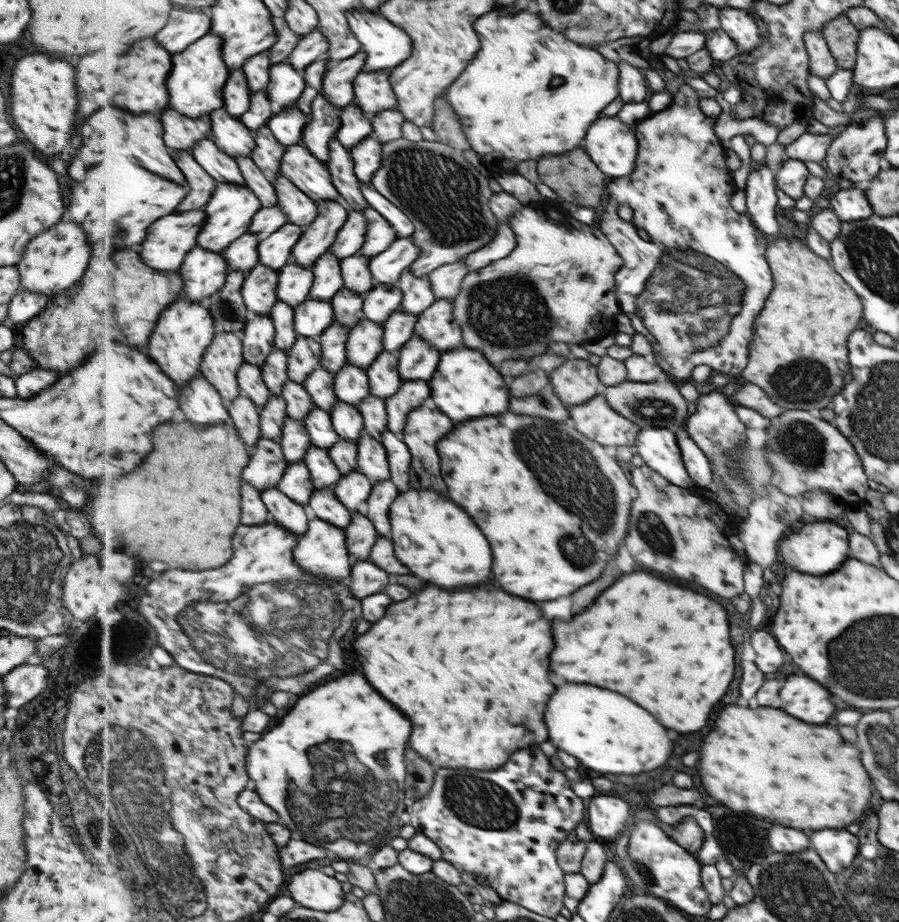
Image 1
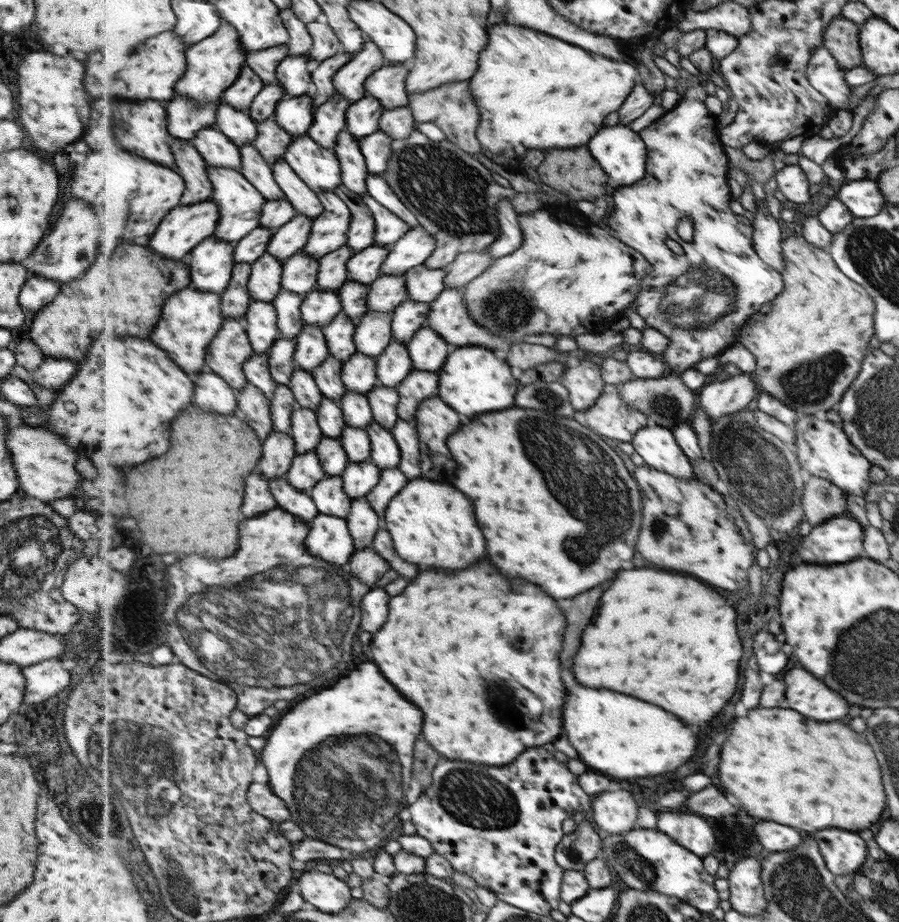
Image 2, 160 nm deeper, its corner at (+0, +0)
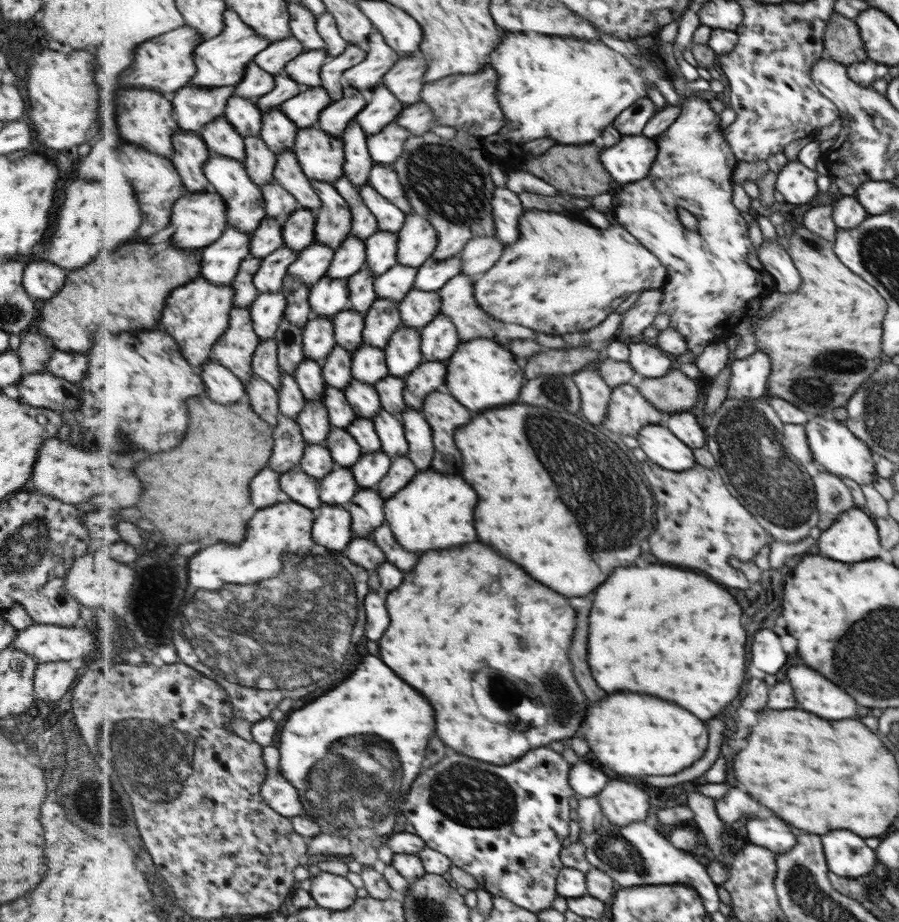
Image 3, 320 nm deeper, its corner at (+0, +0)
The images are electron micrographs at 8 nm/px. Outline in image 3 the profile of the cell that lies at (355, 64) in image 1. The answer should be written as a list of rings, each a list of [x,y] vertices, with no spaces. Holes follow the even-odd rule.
[[[374,30],[370,34],[367,58],[345,72],[345,82],[353,84],[359,92],[370,93],[383,85],[383,77],[399,62],[402,56],[385,40],[383,34]]]

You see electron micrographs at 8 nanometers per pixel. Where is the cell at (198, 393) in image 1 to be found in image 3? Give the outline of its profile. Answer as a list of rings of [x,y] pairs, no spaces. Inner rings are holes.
[[[213,360],[201,366],[199,370],[209,398],[224,405],[249,400],[246,384],[223,364]]]

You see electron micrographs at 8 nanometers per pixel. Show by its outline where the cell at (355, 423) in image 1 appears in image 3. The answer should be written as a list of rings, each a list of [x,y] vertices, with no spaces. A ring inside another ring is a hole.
[[[354,378],[344,391],[358,417],[373,419],[382,409],[380,394],[371,383]]]

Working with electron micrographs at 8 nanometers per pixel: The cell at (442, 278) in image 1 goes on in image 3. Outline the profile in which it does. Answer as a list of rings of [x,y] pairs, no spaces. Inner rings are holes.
[[[497,235],[473,238],[459,254],[463,261],[462,273],[478,278],[492,269],[504,253],[504,242]]]

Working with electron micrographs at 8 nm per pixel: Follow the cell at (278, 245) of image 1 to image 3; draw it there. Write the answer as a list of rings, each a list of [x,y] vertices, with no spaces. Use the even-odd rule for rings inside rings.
[[[299,208],[282,221],[286,246],[296,251],[307,248],[316,241],[316,212]]]

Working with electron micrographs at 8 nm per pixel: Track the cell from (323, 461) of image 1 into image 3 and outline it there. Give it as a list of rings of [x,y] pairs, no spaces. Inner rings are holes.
[[[332,426],[325,441],[329,447],[337,466],[352,467],[364,453],[355,437],[344,428]]]

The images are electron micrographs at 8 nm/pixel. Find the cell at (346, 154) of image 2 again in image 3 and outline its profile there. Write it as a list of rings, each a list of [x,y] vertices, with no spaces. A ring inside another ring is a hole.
[[[356,119],[349,124],[342,135],[345,142],[345,175],[358,187],[369,184],[375,163],[369,154],[368,135]]]

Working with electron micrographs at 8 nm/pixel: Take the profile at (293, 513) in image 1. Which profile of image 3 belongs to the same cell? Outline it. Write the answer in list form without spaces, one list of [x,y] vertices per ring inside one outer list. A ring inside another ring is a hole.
[[[293,468],[281,475],[281,488],[284,498],[300,502],[318,513],[324,503],[321,500],[320,480],[310,477],[302,468]]]

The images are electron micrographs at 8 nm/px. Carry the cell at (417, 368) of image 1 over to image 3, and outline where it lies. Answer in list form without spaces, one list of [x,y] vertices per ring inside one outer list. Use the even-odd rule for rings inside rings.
[[[443,313],[422,328],[421,350],[427,362],[448,362],[461,343],[457,325]]]

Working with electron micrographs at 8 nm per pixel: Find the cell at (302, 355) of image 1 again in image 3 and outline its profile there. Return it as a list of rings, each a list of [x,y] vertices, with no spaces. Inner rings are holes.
[[[314,316],[304,329],[304,351],[307,360],[315,360],[321,366],[327,363],[327,357],[338,345],[335,338],[334,318]]]

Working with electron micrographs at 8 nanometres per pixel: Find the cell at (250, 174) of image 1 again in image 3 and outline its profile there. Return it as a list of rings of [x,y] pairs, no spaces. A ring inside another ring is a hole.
[[[260,136],[244,137],[246,158],[244,160],[249,176],[255,184],[263,186],[274,179],[277,155]]]

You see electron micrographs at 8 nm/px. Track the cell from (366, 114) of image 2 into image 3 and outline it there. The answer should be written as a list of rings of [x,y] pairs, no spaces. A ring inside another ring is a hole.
[[[380,85],[368,93],[367,107],[357,115],[356,120],[367,134],[379,134],[396,121],[406,107],[387,86]]]

